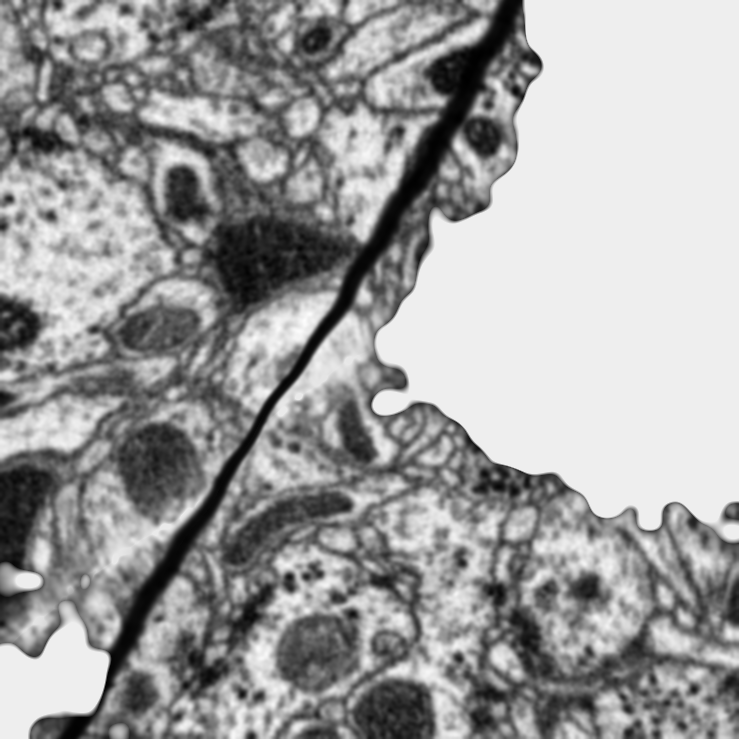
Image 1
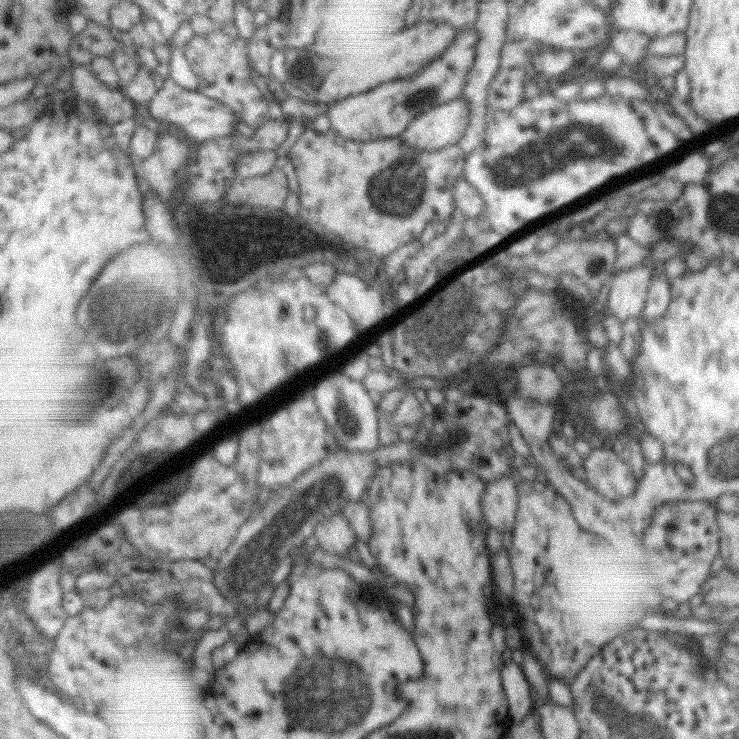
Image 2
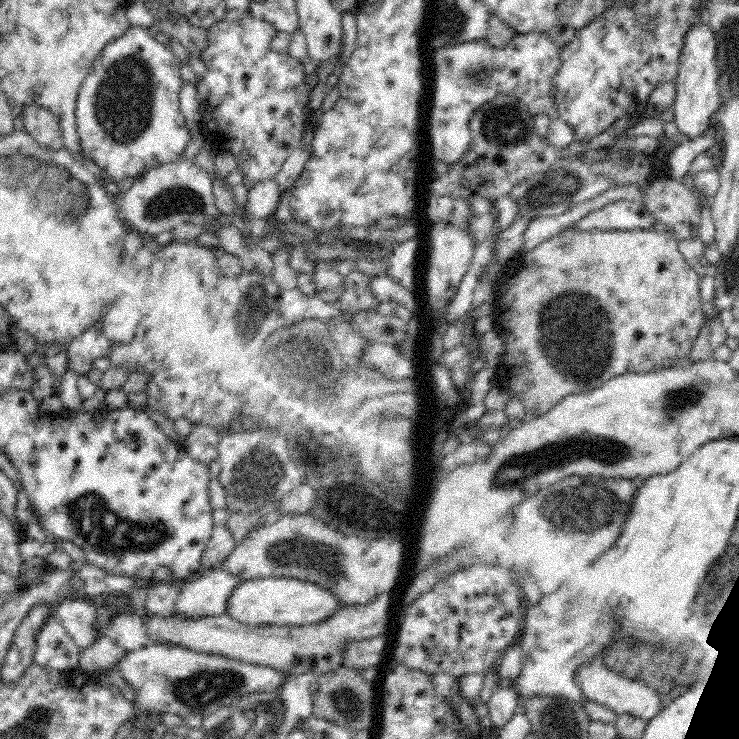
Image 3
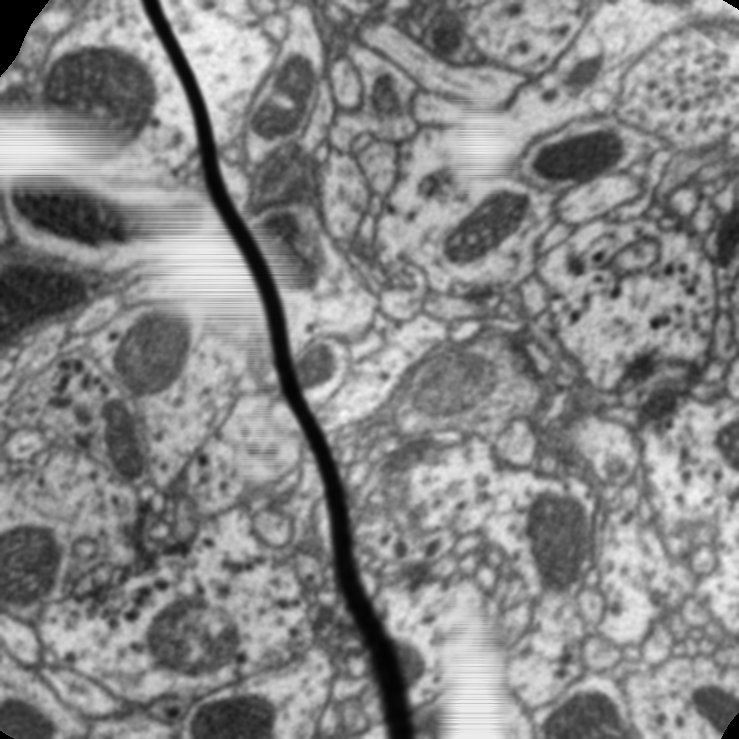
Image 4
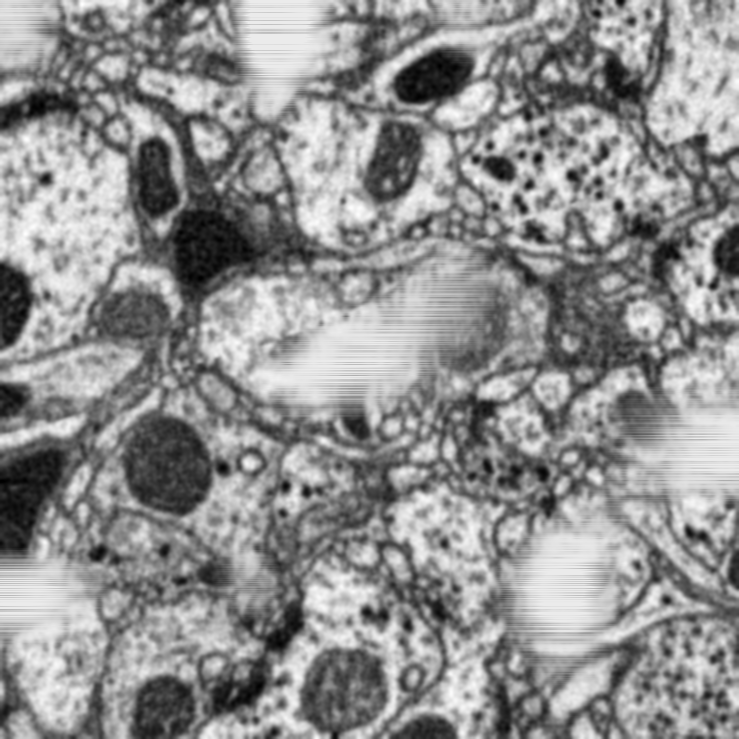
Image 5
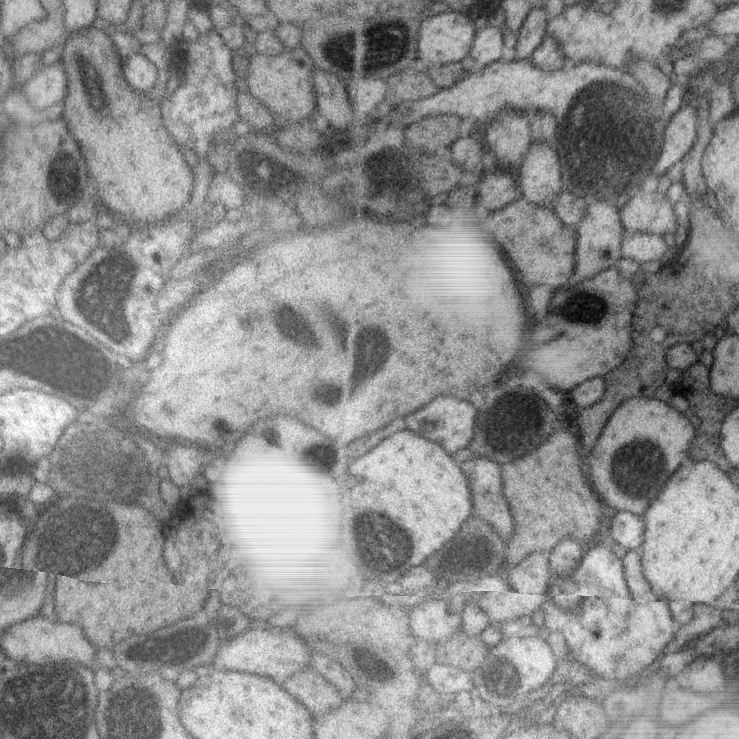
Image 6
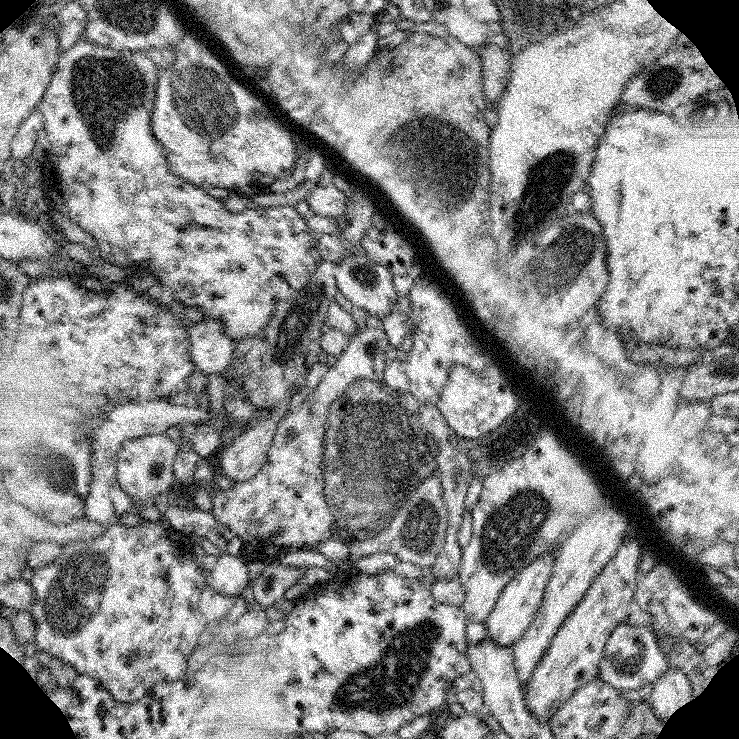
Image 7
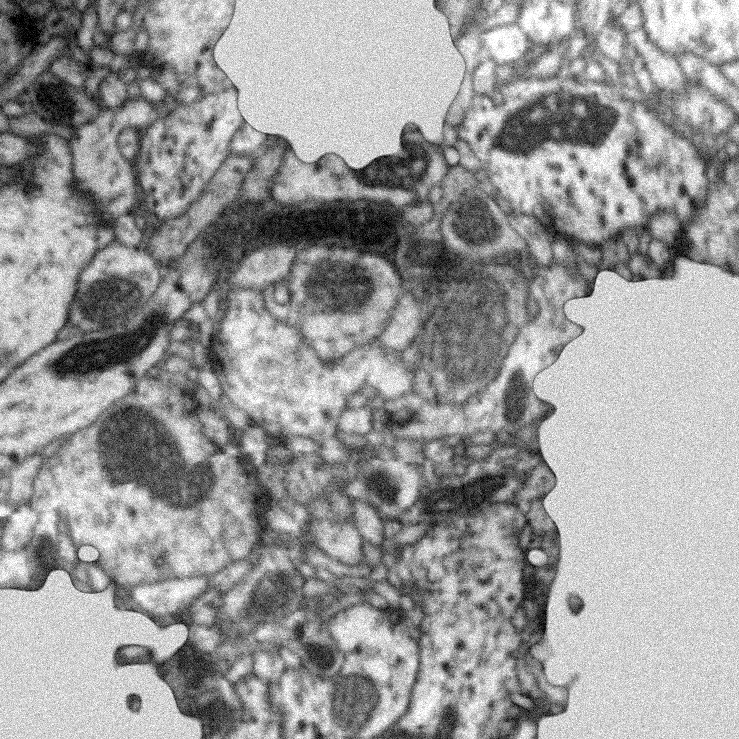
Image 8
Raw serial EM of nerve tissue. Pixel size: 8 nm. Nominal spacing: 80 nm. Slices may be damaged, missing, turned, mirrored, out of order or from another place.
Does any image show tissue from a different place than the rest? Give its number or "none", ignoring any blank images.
6

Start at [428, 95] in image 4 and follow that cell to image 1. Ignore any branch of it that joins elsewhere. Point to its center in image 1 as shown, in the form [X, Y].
[302, 118]

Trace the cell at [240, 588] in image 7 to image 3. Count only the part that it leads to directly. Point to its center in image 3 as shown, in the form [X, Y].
[119, 318]

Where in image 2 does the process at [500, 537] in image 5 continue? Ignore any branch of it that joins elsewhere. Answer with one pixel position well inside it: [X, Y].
[500, 508]

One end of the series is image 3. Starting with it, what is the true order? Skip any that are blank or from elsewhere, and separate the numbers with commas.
3, 8, 7, 2, 1, 5, 4

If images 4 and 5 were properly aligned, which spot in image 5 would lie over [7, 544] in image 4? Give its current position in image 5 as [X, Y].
[146, 699]

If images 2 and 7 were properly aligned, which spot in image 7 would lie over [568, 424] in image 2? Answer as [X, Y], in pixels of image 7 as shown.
[201, 461]

